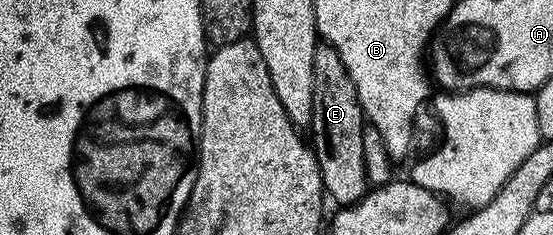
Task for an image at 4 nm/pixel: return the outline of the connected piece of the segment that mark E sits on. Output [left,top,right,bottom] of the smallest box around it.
[309,43,369,205]

